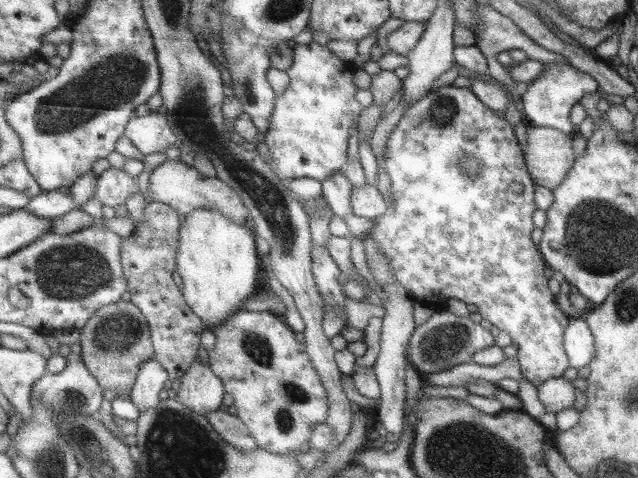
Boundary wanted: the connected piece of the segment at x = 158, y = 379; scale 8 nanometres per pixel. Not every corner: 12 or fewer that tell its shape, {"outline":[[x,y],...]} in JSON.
{"outline":[[153,357],[139,367],[129,399],[139,414],[159,404],[169,373]]}

